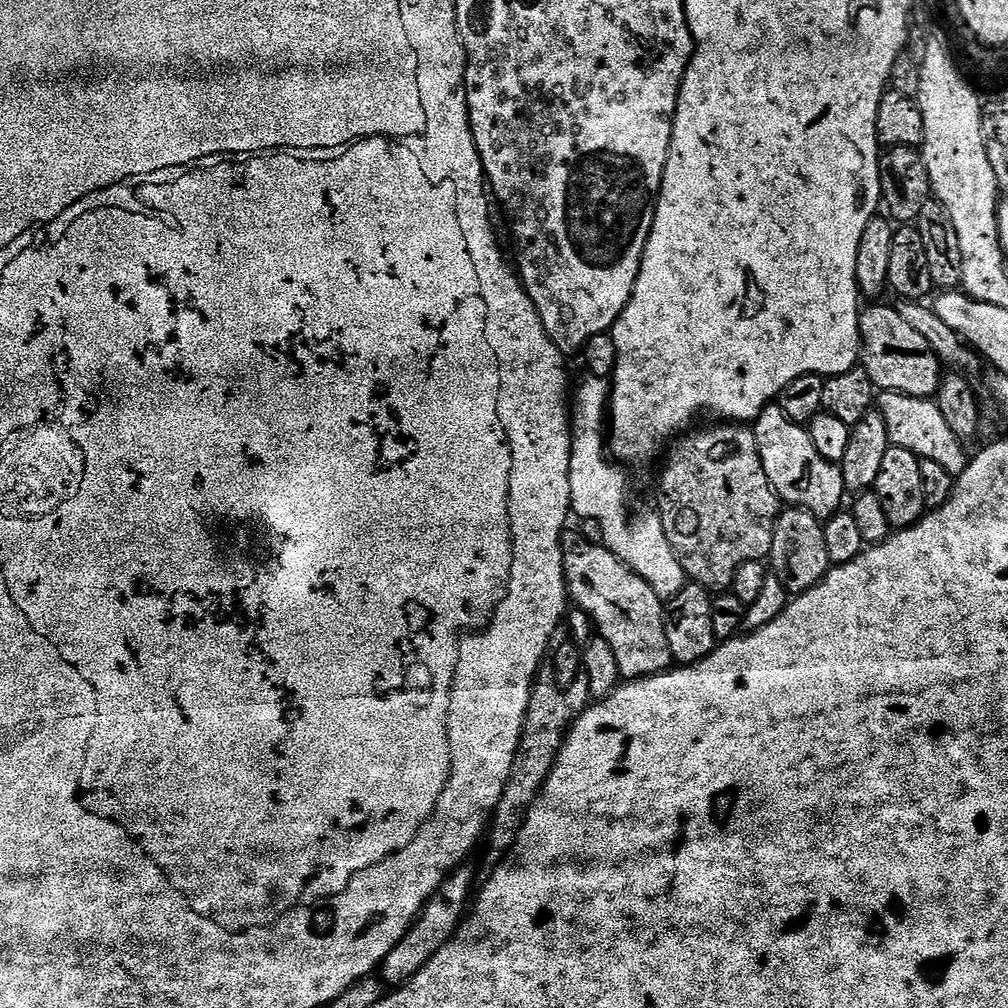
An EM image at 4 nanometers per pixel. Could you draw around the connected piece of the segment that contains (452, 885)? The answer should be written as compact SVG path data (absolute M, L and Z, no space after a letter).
M461 866L444 879L442 886L438 886L436 893L421 908L410 931L404 935L402 942L398 942L398 946L394 946L394 950L390 950L390 954L386 954L384 963L378 969L389 989L395 990L401 984L408 984L414 978L414 974L418 974L418 970L422 970L422 966L426 966L426 962L430 962L430 958L434 958L434 954L438 954L438 950L442 950L442 946L450 942L450 938L466 919L470 897L473 895L472 883L475 880L476 876L468 866Z

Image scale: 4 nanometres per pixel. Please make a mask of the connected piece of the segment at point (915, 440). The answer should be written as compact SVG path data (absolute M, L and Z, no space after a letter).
M881 391L878 396L878 411L886 418L889 441L895 447L910 450L921 460L938 462L954 477L961 476L968 468L969 453L964 453L965 445L946 426L942 410L938 410L935 399L918 396L903 396L900 392Z

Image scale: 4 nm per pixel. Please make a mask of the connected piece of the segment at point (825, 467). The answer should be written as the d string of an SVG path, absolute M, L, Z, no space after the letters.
M769 406L754 422L758 454L770 478L772 489L785 505L805 508L818 518L827 518L841 511L840 504L846 497L844 479L839 464L832 464L822 454L818 454L814 442L810 442L807 427L795 424L778 406Z

